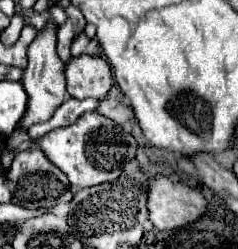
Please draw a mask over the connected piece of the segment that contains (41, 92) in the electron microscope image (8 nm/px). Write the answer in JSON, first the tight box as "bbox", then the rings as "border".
{"bbox":[21,24,67,130],"border":[[[47,24],[43,30],[39,30],[37,38],[33,40],[33,44],[29,46],[29,66],[23,72],[21,84],[25,88],[25,92],[29,94],[29,102],[27,102],[27,110],[25,110],[25,118],[21,118],[21,130],[27,130],[29,126],[37,124],[37,122],[45,122],[53,116],[53,112],[65,102],[67,92],[65,92],[65,62],[57,56],[57,36],[55,36],[57,26],[55,24]]]}

